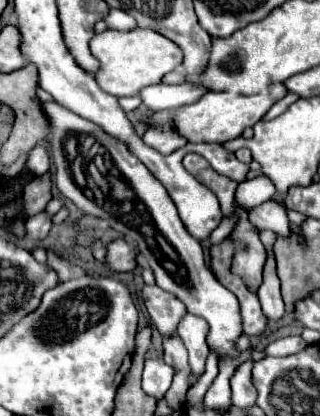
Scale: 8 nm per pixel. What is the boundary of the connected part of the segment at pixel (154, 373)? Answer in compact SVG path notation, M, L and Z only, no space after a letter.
M146 359L144 375L142 375L142 387L148 395L154 395L156 399L162 399L164 393L170 389L174 371L170 365L166 365L162 359Z

